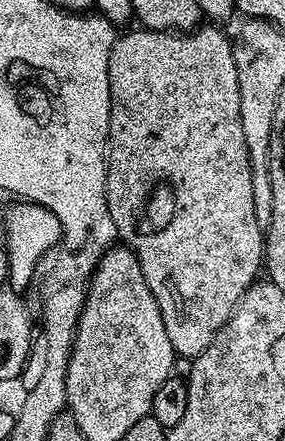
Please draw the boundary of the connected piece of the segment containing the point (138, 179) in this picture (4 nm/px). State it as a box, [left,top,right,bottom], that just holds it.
[105,23,265,359]

